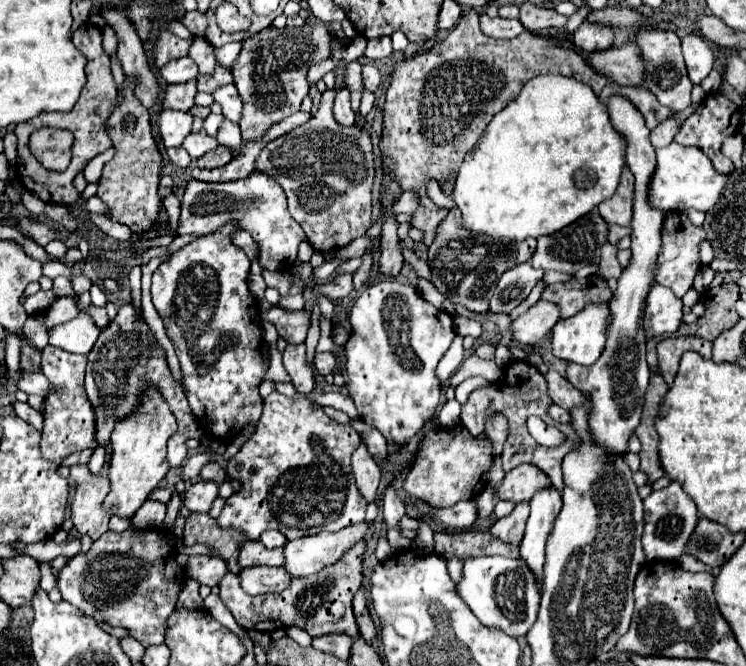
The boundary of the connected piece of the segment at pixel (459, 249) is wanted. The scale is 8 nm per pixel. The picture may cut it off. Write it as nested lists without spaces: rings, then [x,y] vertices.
[[[454,207],[438,227],[434,243],[428,247],[428,265],[432,271],[432,283],[452,303],[460,303],[476,313],[486,313],[490,309],[494,285],[498,283],[502,273],[520,263],[526,263],[532,257],[534,249],[536,239],[532,237],[514,245],[506,245],[502,241],[494,241],[492,237],[470,233],[470,229],[462,229],[462,213],[458,207]]]

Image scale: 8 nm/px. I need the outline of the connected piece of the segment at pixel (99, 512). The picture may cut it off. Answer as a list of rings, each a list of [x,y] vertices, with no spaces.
[[[72,465],[70,477],[76,481],[76,495],[72,501],[72,521],[82,535],[90,535],[96,541],[102,533],[108,531],[108,521],[112,513],[106,513],[102,507],[110,481],[106,477],[90,473],[88,465]]]

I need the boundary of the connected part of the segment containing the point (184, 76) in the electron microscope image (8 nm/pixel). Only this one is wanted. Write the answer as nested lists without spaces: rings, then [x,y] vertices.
[[[180,57],[166,63],[160,69],[160,75],[166,83],[186,83],[188,79],[198,77],[198,65],[190,57]]]

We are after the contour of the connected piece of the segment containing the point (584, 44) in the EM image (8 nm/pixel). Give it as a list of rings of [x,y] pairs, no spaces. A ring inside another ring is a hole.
[[[584,21],[572,35],[576,47],[584,51],[602,51],[608,49],[614,41],[614,31],[608,25],[590,25]]]

